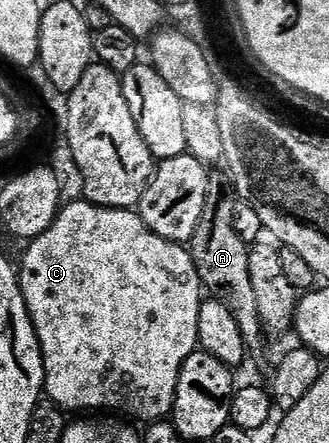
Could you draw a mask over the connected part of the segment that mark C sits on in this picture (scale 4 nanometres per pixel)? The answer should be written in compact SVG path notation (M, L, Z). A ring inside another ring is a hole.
M87 200L72 202L63 207L55 220L38 237L31 239L24 250L24 259L18 262L20 291L44 357L44 394L60 407L68 410L121 410L143 424L151 424L167 419L172 413L176 399L180 369L191 354L198 349L198 316L202 301L200 277L191 253L179 242L167 242L141 220L135 209L111 210L108 206L95 206Z

